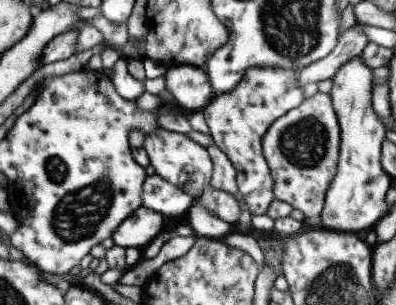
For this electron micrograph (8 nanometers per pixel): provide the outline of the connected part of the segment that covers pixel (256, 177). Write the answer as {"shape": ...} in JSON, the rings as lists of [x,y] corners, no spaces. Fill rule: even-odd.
{"shape":[[[247,68],[233,89],[215,94],[201,110],[212,143],[226,155],[235,169],[237,191],[243,196],[252,216],[263,215],[275,199],[273,179],[261,151],[261,140],[273,121],[305,99],[303,87],[297,80],[297,72],[293,69]]]}

